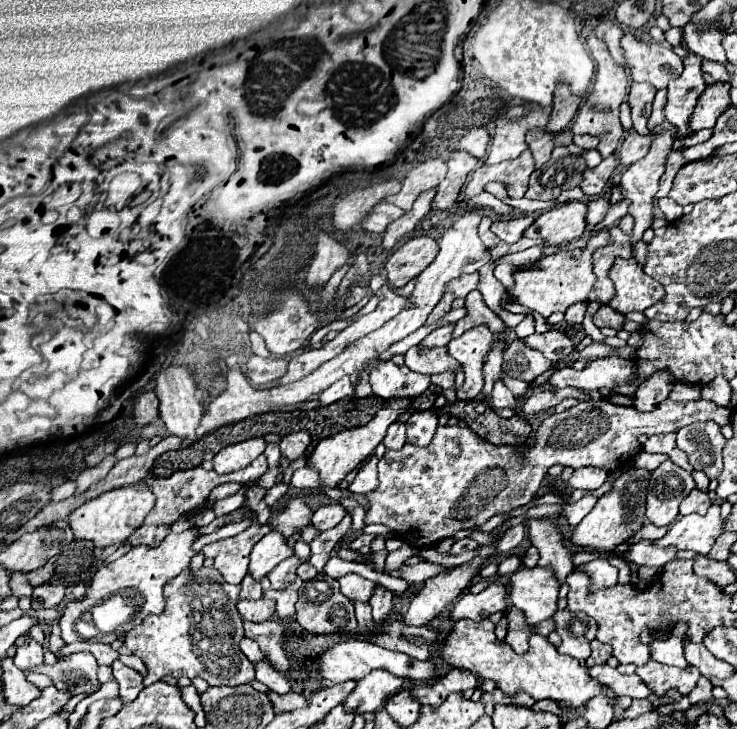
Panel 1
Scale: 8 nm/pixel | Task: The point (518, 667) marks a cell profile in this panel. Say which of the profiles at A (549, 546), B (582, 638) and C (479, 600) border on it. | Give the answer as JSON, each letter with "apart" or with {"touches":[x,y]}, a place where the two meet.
{"A":"apart","B":{"touches":[567,655]},"C":{"touches":[470,619]}}

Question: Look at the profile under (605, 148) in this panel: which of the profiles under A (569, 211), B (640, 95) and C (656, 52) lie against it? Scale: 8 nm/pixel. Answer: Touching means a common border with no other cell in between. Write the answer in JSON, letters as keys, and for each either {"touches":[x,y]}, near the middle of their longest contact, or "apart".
{"A":"apart","B":{"touches":[628,90]},"C":{"touches":[627,71]}}

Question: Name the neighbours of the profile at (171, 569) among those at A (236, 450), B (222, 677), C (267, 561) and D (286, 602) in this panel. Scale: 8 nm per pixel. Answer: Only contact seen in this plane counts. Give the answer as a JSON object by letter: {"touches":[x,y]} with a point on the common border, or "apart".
{"A":"apart","B":{"touches":[164,596]},"C":"apart","D":"apart"}

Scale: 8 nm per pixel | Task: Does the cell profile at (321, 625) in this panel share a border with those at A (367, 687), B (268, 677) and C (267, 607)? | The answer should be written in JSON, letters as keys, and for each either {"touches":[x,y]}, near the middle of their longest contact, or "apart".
{"A":"apart","B":"apart","C":"apart"}

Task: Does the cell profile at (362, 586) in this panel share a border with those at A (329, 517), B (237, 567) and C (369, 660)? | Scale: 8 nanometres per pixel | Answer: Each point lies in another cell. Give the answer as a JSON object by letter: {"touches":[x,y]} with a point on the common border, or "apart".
{"A":"apart","B":"apart","C":"apart"}

